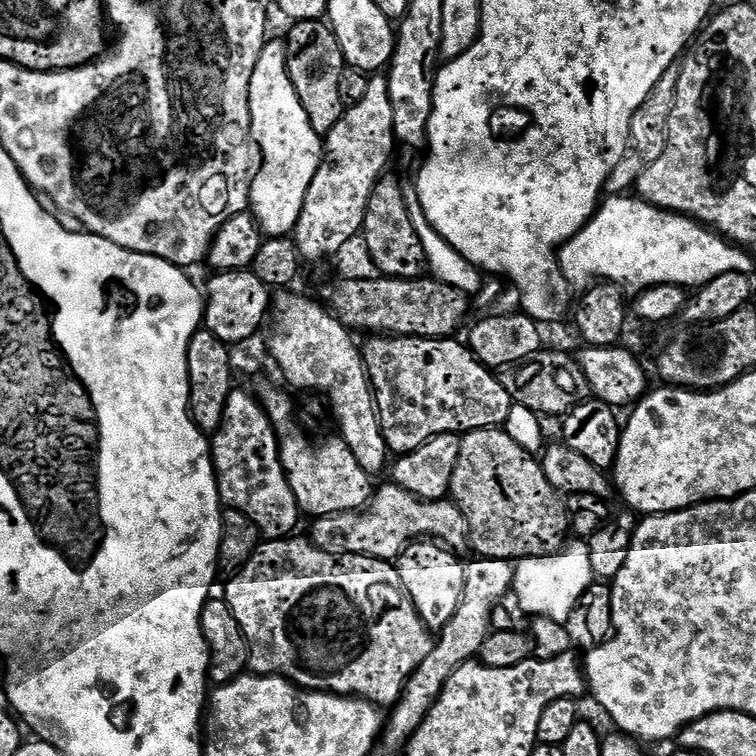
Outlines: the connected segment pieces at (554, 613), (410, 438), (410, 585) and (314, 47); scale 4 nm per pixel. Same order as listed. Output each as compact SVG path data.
M574 540L561 551L550 556L531 556L515 563L512 594L519 608L529 617L553 618L567 623L575 613L582 594L595 581L590 563L589 548L585 541Z
M372 334L367 337L368 340L362 344L362 353L364 356L364 365L368 371L368 381L372 383L372 395L376 397L376 413L380 415L380 429L388 443L388 451L392 454L403 454L405 452L413 452L418 450L418 446L422 446L430 438L441 436L447 432L455 432L463 434L465 432L477 432L480 428L499 428L506 422L506 418L510 414L513 406L512 395L500 385L499 379L483 364L476 361L476 356L467 343L461 342L456 338L441 338L431 340L430 338L422 338L421 336L385 336L380 334Z
M417 542L409 544L408 549L398 557L398 571L401 585L422 622L433 633L438 634L454 618L458 602L462 602L465 565L455 551L436 542Z
M323 19L297 20L291 27L286 35L290 82L294 82L294 90L300 95L313 126L317 130L327 130L335 126L342 115L338 82L346 67L344 55L338 46L338 38Z

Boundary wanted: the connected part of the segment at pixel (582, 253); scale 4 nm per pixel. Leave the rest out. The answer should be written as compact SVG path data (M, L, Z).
M628 194L618 195L622 196L612 196L609 200L607 197L585 228L559 249L560 269L573 285L580 284L583 280L591 281L593 278L599 278L601 281L621 286L629 284L633 290L643 290L656 284L677 284L685 290L695 290L702 284L709 284L722 274L751 273L752 260L744 253L747 251L725 240L713 229L691 220L688 216L679 216L677 212L665 212L663 208L655 208L648 201L635 195L632 195L633 197L624 196Z

